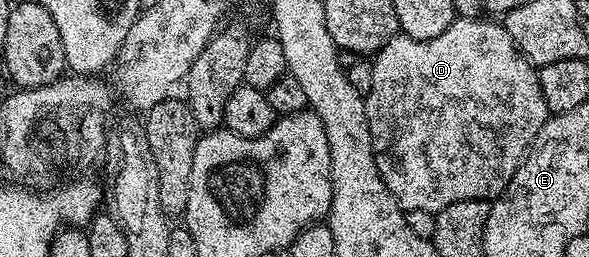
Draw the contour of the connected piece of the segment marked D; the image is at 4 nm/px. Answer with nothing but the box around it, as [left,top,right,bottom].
[364,18,550,214]

